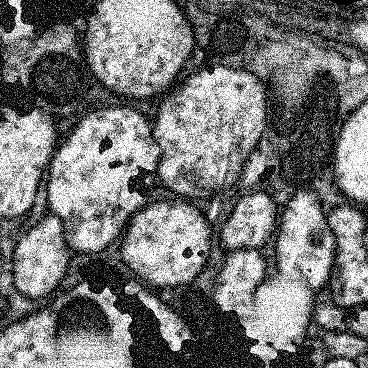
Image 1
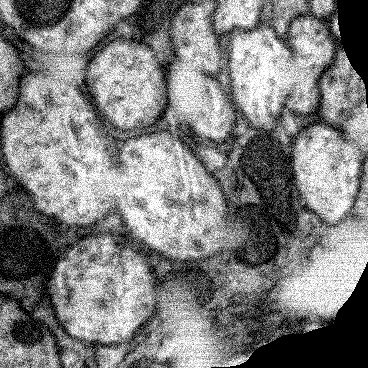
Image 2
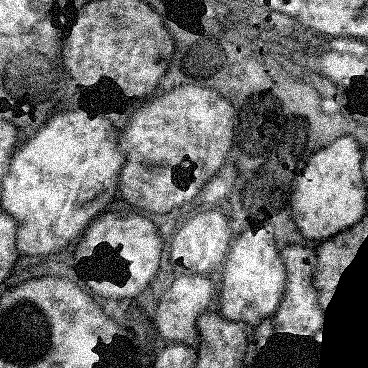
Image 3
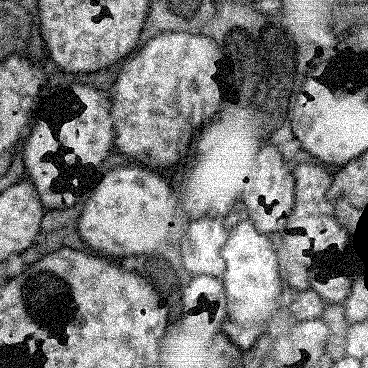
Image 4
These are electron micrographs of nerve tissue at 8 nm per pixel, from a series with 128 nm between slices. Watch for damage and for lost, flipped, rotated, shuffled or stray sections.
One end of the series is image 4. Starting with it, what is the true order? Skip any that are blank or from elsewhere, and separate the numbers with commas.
4, 1, 3, 2

